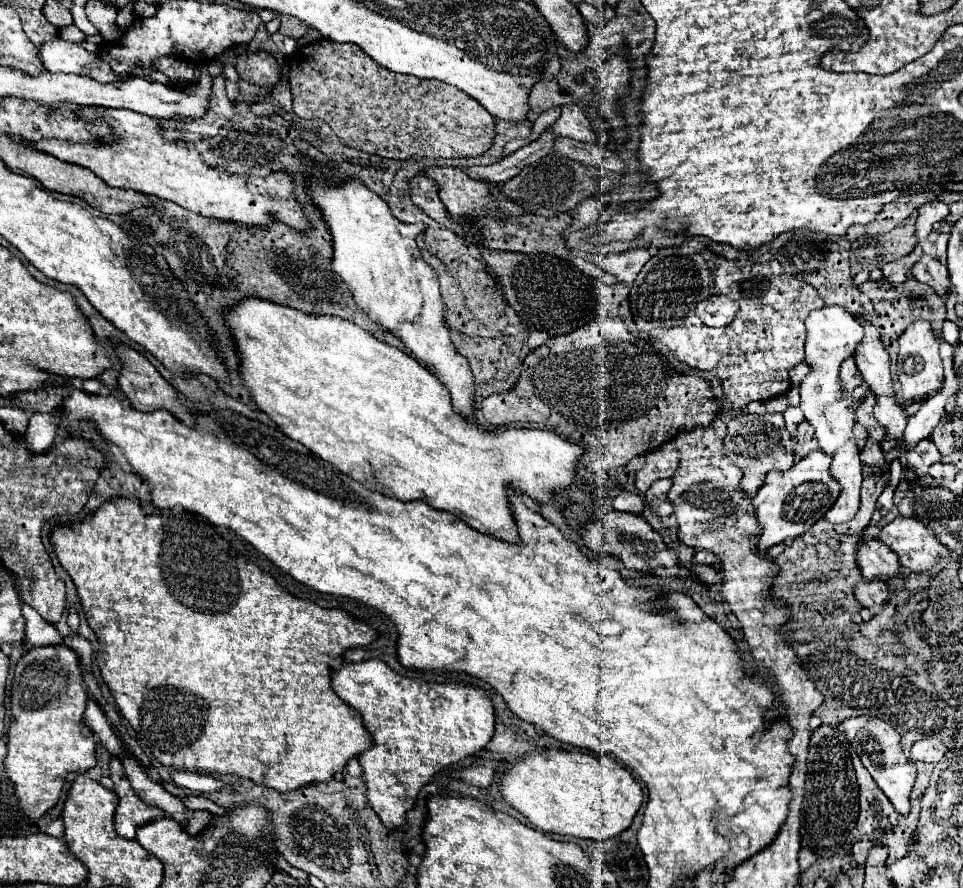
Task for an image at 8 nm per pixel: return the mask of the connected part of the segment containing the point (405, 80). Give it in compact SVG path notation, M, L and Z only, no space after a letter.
M318 39L298 47L290 55L288 79L294 95L294 113L298 117L322 119L348 147L360 149L364 153L376 153L388 159L480 157L492 147L496 135L496 119L464 91L440 81L392 73L380 67L354 43Z

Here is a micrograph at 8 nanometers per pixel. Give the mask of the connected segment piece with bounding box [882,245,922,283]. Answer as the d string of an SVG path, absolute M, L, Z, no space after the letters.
M918 245L910 255L898 259L898 261L892 261L892 263L886 263L882 265L882 273L884 277L890 281L890 283L904 283L908 279L908 271L912 269L912 265L916 261L920 261L922 257L922 247Z

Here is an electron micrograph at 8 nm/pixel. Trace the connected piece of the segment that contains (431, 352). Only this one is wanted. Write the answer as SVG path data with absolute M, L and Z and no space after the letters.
M310 179L310 191L324 213L324 219L330 227L330 233L334 237L334 259L332 259L332 271L340 275L340 279L350 287L356 305L364 309L370 319L378 321L384 329L388 329L392 335L396 335L404 347L412 353L414 359L418 359L422 365L430 367L432 373L450 389L452 405L454 409L470 417L474 409L474 377L468 367L468 361L458 355L458 351L452 347L450 333L446 329L446 317L444 317L444 303L438 289L438 273L422 259L418 247L416 247L416 235L422 231L422 223L408 225L398 221L388 205L368 191L360 181L348 179L344 185L328 185L324 179Z

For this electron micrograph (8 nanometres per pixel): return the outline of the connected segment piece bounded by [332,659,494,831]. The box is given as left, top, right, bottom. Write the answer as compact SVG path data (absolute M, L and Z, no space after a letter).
M368 659L362 663L348 663L332 673L334 691L350 707L358 709L364 727L374 737L374 747L364 751L358 761L364 769L366 797L370 807L382 819L382 823L394 831L406 823L406 811L414 807L418 791L442 769L452 767L468 757L476 757L480 749L494 735L494 707L484 689L462 683L428 683L422 679L410 679L394 673L382 659Z

